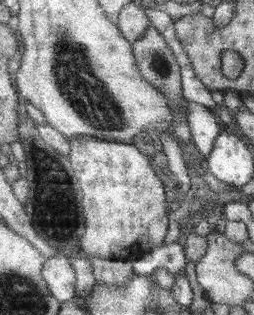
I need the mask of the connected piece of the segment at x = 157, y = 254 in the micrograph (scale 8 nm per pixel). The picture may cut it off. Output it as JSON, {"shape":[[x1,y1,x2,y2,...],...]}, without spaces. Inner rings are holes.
{"shape":[[175,241,143,252,136,259,130,261,130,264,134,275,148,277,155,274,159,268,164,268,168,274,175,277,176,275,185,276,188,260,183,253,183,247]]}

